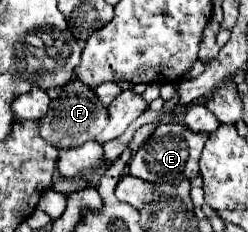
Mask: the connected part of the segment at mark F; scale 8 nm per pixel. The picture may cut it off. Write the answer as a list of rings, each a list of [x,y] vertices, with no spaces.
[[[71,81],[63,87],[61,97],[53,99],[49,105],[49,111],[43,119],[39,119],[39,133],[57,149],[71,149],[79,147],[91,139],[95,139],[107,125],[107,109],[93,97],[91,87],[83,85],[81,81]]]

